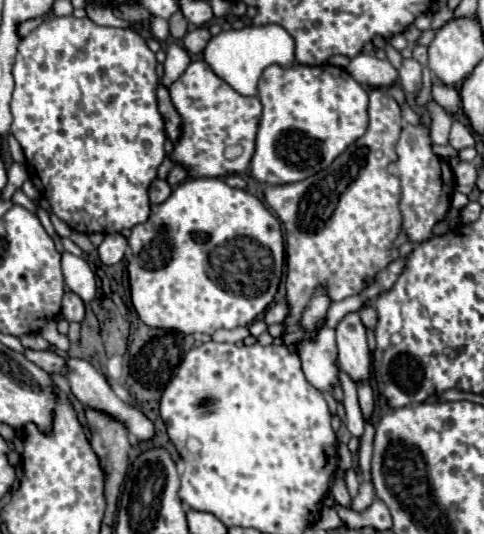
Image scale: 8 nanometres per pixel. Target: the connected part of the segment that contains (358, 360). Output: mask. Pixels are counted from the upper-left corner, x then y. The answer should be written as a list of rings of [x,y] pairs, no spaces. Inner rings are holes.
[[[358,312],[346,314],[336,326],[336,348],[340,368],[354,382],[370,376],[370,348],[366,344],[366,328]]]

